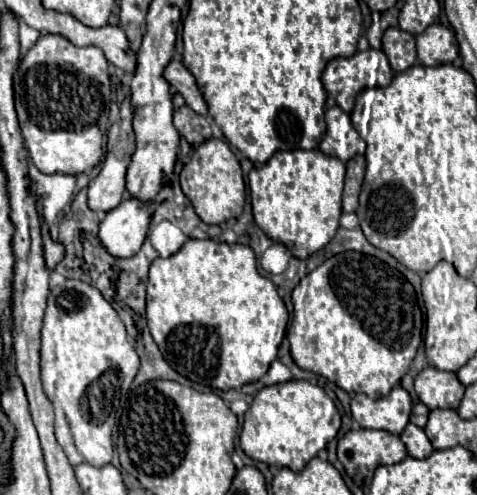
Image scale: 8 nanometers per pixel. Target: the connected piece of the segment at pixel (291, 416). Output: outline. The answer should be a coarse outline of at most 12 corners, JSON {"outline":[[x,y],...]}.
{"outline":[[286,381],[256,393],[240,447],[302,471],[336,437],[326,391]]}

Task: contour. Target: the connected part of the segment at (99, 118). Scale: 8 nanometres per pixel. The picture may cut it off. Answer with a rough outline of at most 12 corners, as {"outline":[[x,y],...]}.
{"outline":[[42,35],[14,73],[32,163],[102,161],[104,51]]}

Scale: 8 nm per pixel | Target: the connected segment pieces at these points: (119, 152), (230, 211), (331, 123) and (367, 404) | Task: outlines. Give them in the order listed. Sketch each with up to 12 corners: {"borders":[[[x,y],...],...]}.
{"borders":[[[126,93],[120,121],[108,131],[100,175],[88,185],[88,205],[110,211],[126,191],[136,149]],[[228,141],[194,149],[180,187],[198,217],[218,225],[246,203]],[[340,107],[326,111],[320,151],[348,161],[366,143]],[[410,393],[386,397],[354,395],[352,417],[364,429],[394,435],[408,425]]]}

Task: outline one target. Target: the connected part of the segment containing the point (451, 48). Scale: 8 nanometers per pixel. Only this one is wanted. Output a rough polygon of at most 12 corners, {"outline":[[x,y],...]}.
{"outline":[[432,23],[416,37],[420,63],[428,67],[458,57],[454,33]]}

